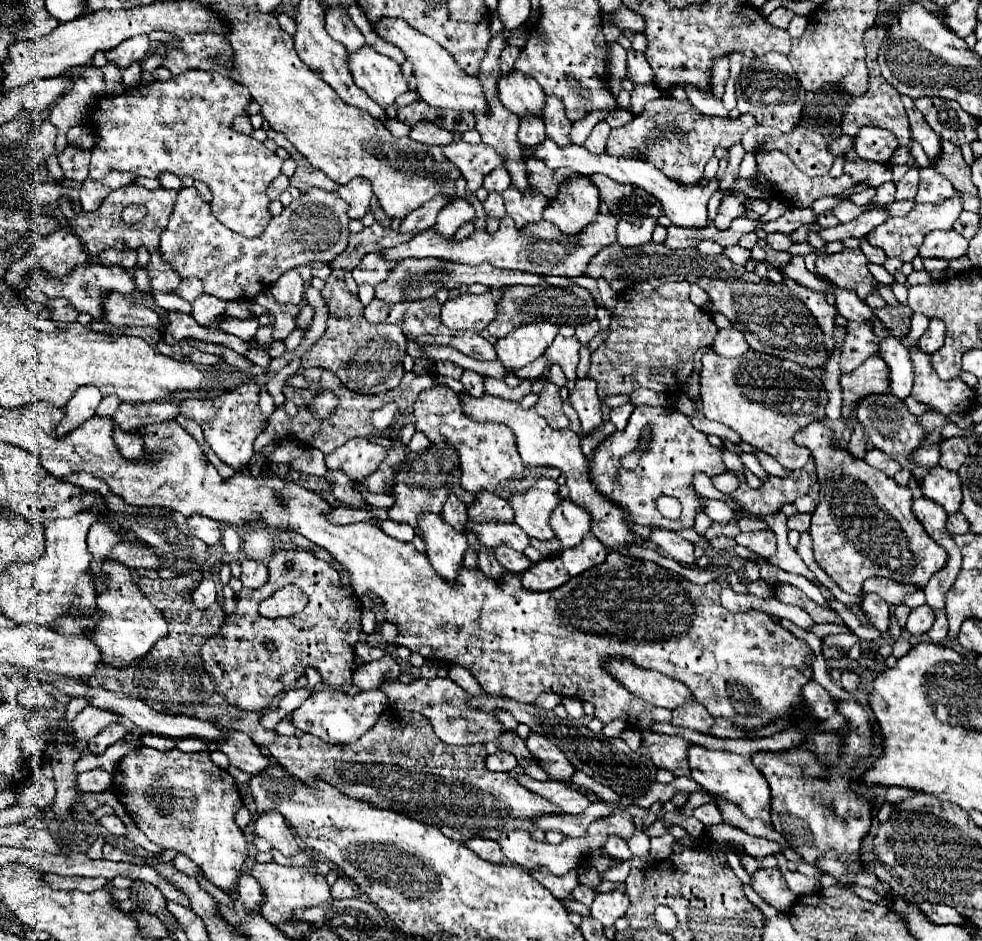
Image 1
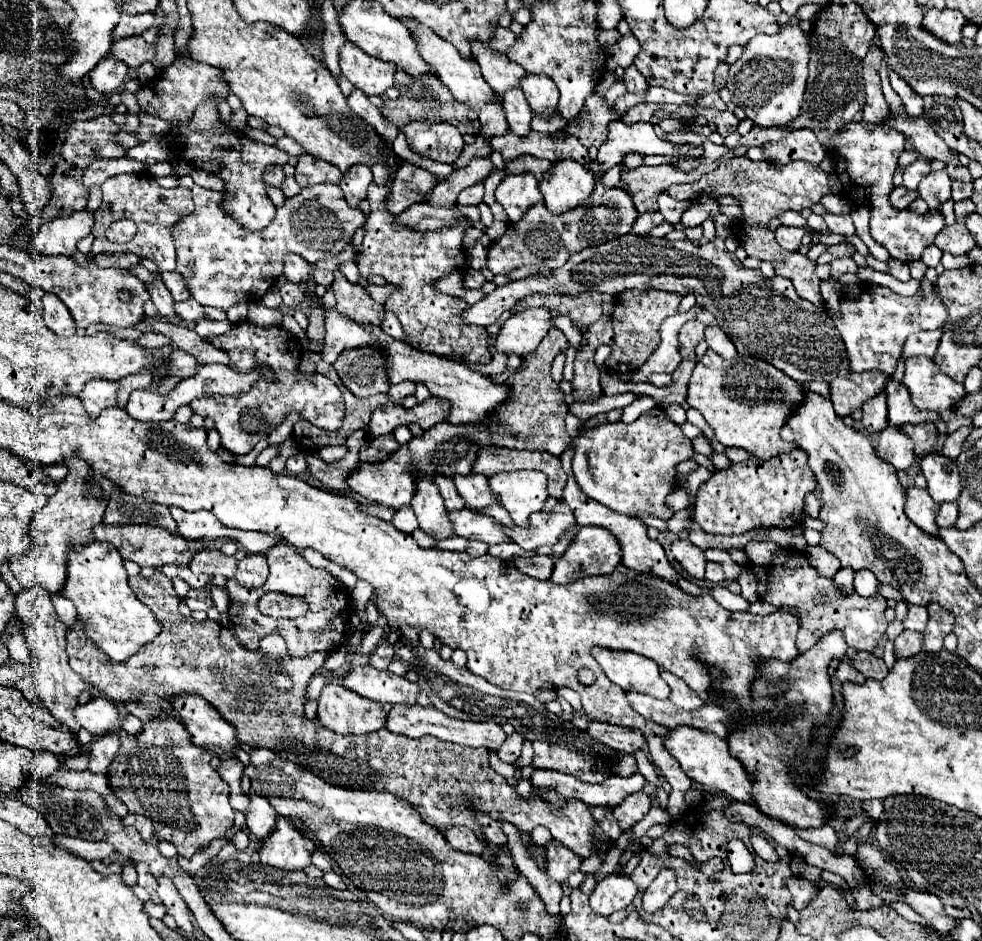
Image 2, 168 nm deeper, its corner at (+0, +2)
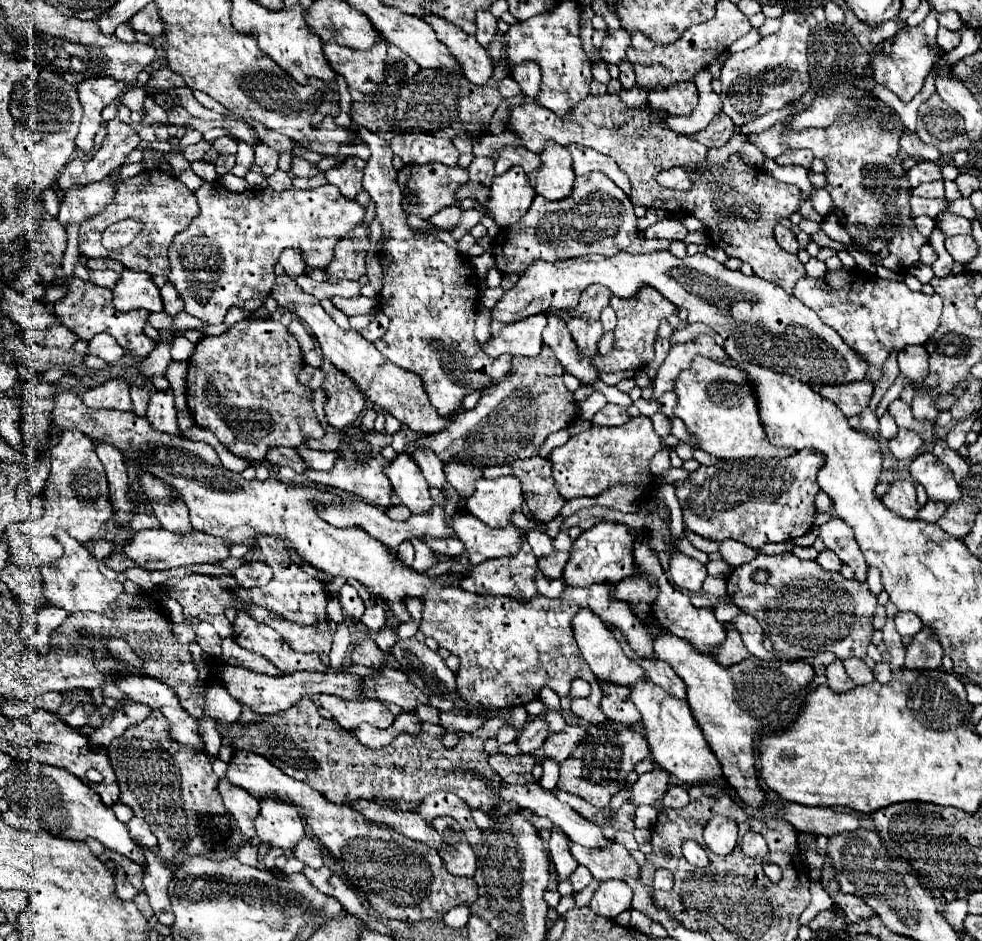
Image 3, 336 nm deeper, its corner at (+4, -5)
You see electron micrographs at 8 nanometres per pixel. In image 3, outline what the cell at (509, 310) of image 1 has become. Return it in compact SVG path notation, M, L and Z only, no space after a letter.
M591 285L587 291L583 291L579 305L571 311L571 317L581 317L589 321L599 321L599 313L609 305L611 293L605 291L605 287Z

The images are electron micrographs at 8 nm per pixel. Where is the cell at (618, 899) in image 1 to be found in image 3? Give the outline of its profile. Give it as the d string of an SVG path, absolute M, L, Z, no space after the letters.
M603 881L593 897L591 897L591 911L607 917L607 919L615 919L619 913L627 911L631 907L631 887L627 887L627 883L623 881Z

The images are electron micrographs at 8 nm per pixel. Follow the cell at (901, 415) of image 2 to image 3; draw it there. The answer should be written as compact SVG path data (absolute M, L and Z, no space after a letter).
M885 413L883 417L881 417L881 427L879 427L879 435L881 437L885 437L885 439L893 439L895 435L897 435L897 425L895 425L895 419L889 415L889 413Z

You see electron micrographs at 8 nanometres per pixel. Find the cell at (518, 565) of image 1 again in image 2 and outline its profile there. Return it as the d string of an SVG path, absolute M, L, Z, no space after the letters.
M513 556L511 560L513 560L517 570L521 570L523 574L537 578L537 580L549 580L551 570L553 570L553 558L551 556L529 556L529 558Z

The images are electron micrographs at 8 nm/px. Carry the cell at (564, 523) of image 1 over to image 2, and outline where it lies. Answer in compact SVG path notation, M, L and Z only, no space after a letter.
M563 500L551 512L535 512L529 516L529 528L505 528L507 536L525 550L535 550L539 546L555 546L559 536L571 532L575 534L577 520L571 508Z

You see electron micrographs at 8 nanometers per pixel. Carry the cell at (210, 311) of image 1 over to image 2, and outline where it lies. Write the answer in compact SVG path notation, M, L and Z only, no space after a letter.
M193 298L187 302L177 302L175 312L185 322L197 322L197 320L205 318L205 308L201 304L197 304Z

